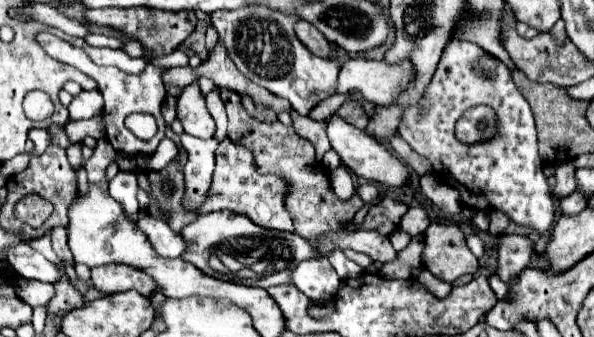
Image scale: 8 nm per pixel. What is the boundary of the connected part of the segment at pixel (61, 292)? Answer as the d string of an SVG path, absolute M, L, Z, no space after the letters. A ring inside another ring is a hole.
M63 268L63 280L59 280L59 284L55 284L55 296L49 300L47 304L47 316L63 316L69 310L75 310L79 306L85 306L85 294L75 290L69 282L69 278L65 276L65 268Z

